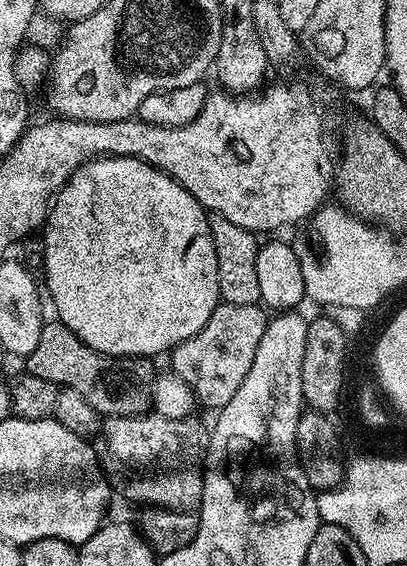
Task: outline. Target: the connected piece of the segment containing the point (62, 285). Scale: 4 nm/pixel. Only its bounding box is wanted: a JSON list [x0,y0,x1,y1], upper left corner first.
[42,156,220,358]

